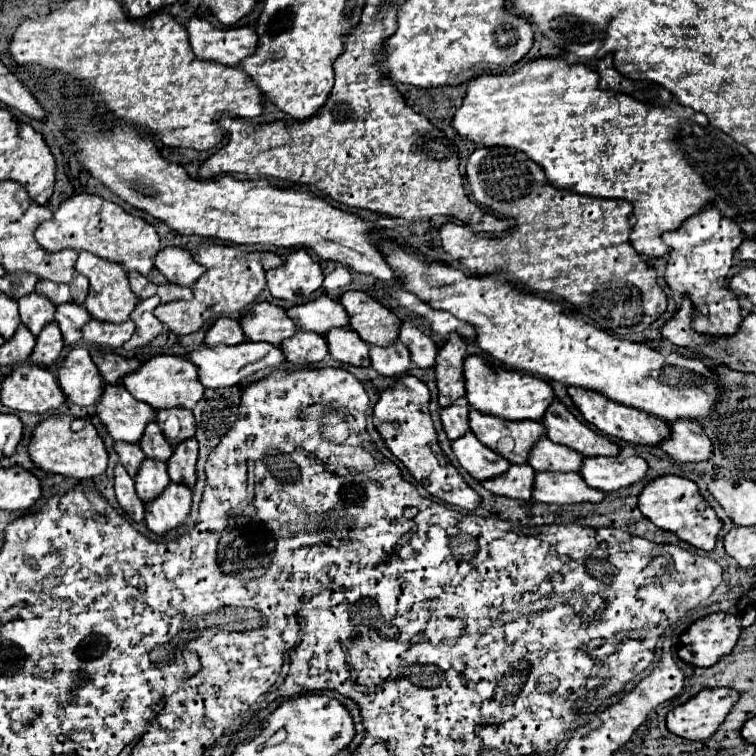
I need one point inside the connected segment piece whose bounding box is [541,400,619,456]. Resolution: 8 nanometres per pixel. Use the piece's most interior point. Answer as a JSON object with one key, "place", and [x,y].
{"place":[561,426]}

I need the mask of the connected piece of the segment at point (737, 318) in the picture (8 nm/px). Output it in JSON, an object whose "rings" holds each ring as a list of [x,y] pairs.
{"rings":[[[713,206],[689,218],[689,222],[681,226],[681,230],[665,234],[665,244],[673,248],[665,270],[665,282],[669,284],[671,290],[691,300],[693,304],[691,328],[699,334],[731,336],[739,332],[739,326],[743,322],[741,306],[735,294],[729,290],[727,278],[733,266],[733,252],[739,248],[743,238],[745,236],[741,234],[741,228],[735,222],[729,222],[729,218],[721,218],[721,214],[713,210]]]}

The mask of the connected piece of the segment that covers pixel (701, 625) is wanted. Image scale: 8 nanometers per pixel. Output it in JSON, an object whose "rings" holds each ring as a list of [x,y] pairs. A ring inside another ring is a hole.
{"rings":[[[719,612],[699,618],[681,634],[677,656],[691,666],[709,668],[733,650],[741,630],[737,614]]]}

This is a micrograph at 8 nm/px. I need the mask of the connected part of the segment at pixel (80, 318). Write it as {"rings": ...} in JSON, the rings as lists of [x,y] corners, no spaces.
{"rings":[[[65,302],[65,304],[57,306],[55,320],[57,320],[59,328],[61,328],[65,344],[77,346],[77,342],[81,340],[81,328],[83,328],[85,322],[91,320],[91,314],[85,310],[85,306]]]}

